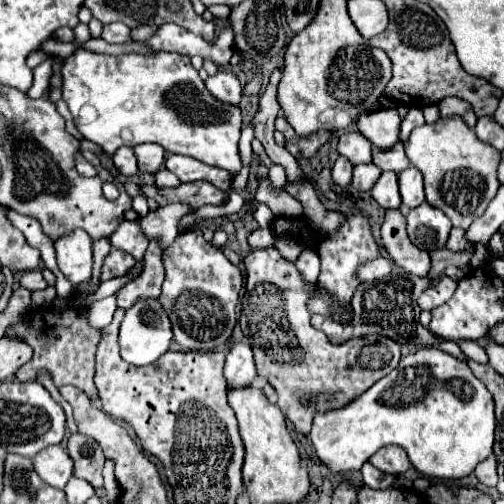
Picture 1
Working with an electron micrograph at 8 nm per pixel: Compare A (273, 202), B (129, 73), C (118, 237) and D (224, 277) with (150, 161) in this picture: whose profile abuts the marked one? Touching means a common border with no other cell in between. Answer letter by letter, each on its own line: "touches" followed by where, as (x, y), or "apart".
A: apart
B: touches (151, 142)
C: apart
D: apart

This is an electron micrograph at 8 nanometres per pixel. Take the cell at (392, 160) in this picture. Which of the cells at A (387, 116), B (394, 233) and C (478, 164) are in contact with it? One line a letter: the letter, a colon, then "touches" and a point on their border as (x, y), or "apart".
A: touches (387, 148)
B: apart
C: touches (406, 154)

